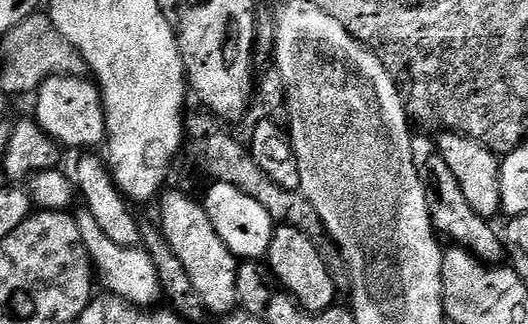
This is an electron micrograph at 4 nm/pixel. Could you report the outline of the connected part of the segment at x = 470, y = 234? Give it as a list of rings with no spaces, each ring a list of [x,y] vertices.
[[[432,136],[413,138],[413,158],[415,171],[419,171],[419,183],[423,183],[423,191],[427,195],[427,211],[431,215],[433,228],[442,238],[450,237],[454,246],[465,249],[467,252],[484,261],[486,265],[496,265],[506,260],[505,242],[502,234],[492,229],[490,218],[480,217],[467,203],[463,195],[463,187],[459,187],[459,179],[451,167],[447,167],[447,159],[437,149],[436,140]]]

